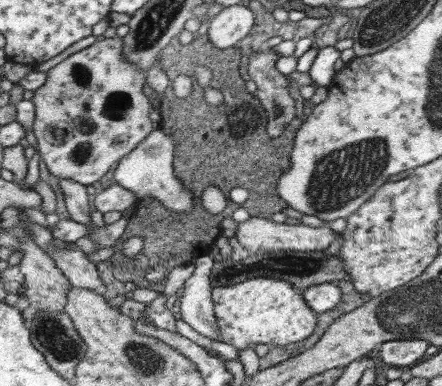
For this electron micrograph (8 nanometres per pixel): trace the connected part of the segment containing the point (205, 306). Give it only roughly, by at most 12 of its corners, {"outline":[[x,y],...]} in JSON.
{"outline":[[201,255],[180,288],[181,320],[219,340],[210,297],[214,259]]}

